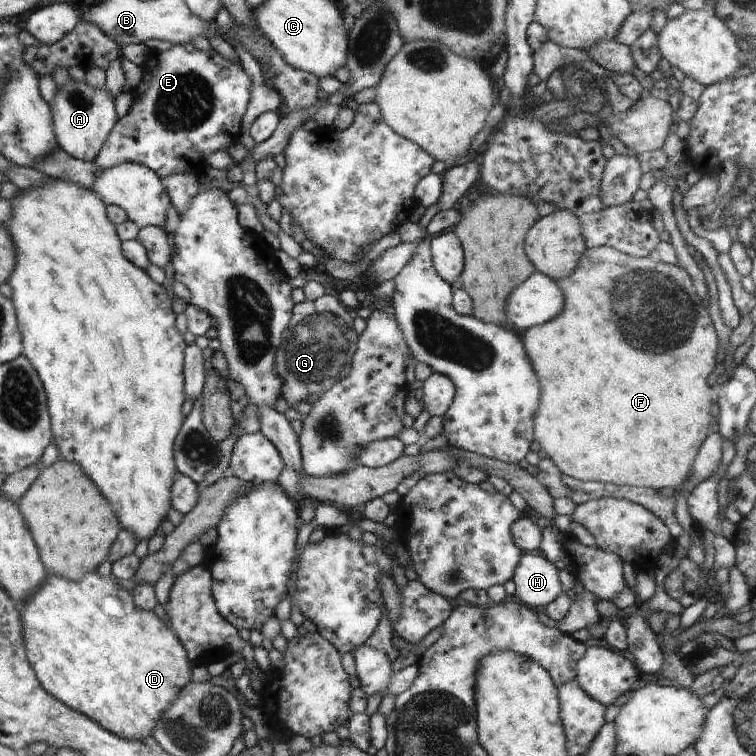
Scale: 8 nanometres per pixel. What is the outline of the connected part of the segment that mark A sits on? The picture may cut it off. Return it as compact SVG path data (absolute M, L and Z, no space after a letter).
M72 78L69 79L68 84L57 90L53 104L50 104L57 141L60 148L71 157L91 163L96 160L109 132L116 124L114 99L106 88L94 88L86 80L74 82Z

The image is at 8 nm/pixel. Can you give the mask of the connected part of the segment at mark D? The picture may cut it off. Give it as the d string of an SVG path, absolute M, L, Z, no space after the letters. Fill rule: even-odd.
M96 570L81 581L48 574L45 585L20 607L25 651L41 685L66 702L66 706L80 711L120 738L135 741L148 738L162 713L192 681L192 664L180 639L154 611L139 609L130 592L112 574L104 578Z

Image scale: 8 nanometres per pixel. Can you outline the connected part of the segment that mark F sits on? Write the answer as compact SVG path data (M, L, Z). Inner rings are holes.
M594 247L587 248L580 257L578 268L571 273L570 276L567 276L562 281L556 281L557 285L563 290L563 301L565 305L563 306L563 310L561 313L551 321L547 323L536 325L530 327L529 329L524 330L524 334L522 334L522 342L524 348L527 352L527 357L531 360L531 365L534 366L534 370L536 370L536 374L538 374L538 380L540 380L540 406L538 407L538 412L536 413L534 419L534 428L533 428L533 437L534 437L534 446L535 448L543 448L544 452L548 454L549 458L554 461L554 464L559 468L559 472L569 477L581 480L581 481L598 481L599 483L614 483L615 485L630 485L633 487L646 487L655 488L657 491L660 488L672 488L678 492L682 490L683 485L689 479L689 476L692 472L692 463L694 462L695 456L698 454L699 448L701 444L706 440L706 437L709 435L711 430L715 426L715 418L712 416L712 412L710 408L712 408L712 399L710 399L709 390L714 383L712 380L712 372L714 370L715 364L718 362L716 360L716 348L718 348L719 341L716 336L716 331L714 329L714 325L712 323L712 319L710 319L710 315L708 315L707 307L705 307L701 301L701 298L698 296L698 293L695 291L693 287L693 282L689 277L689 274L682 267L674 266L668 263L664 263L657 259L654 255L648 257L633 257L621 252L618 252L615 248L612 247ZM616 322L618 322L618 328L622 330L622 334L626 334L626 340L634 346L630 346L626 340L624 340L624 336L618 332L618 328L616 328Z

